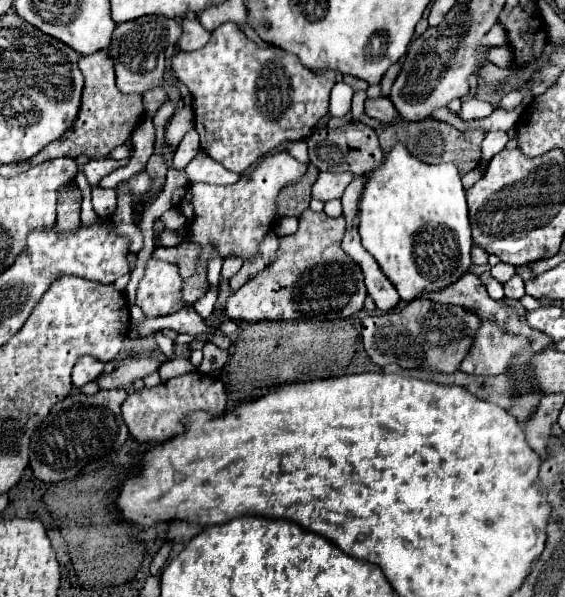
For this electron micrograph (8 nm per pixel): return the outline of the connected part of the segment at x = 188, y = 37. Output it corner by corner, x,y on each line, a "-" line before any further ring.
197,19
193,21
183,21
183,37
179,39
179,47
183,51
193,51
193,49
201,49
203,45
207,45
211,33
207,29
201,27
201,23

